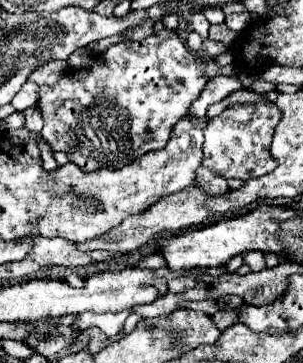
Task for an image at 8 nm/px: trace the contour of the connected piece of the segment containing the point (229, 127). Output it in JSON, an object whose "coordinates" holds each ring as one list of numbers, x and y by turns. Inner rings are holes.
{"coordinates":[[268,99,228,105,218,117,210,119,204,129,206,141,204,141,202,165,226,179,236,177,240,181,262,177,274,171,278,163,270,155,270,143,272,143,274,127,278,125,280,117,282,117,282,111,278,111,278,107]]}

